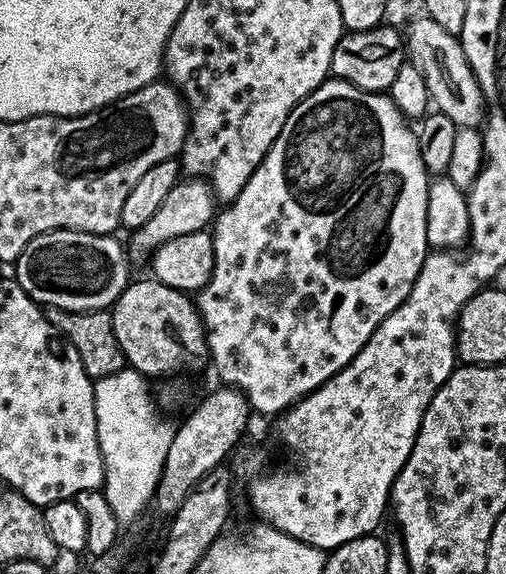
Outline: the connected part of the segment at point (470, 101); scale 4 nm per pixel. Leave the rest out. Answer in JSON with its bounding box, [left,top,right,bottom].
[405,16,484,128]

